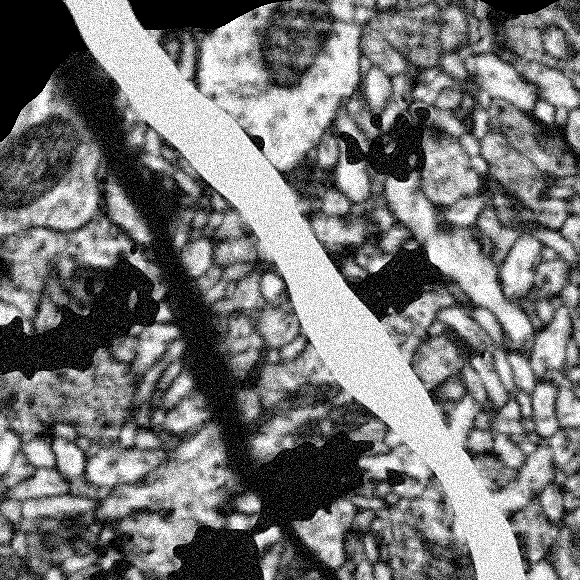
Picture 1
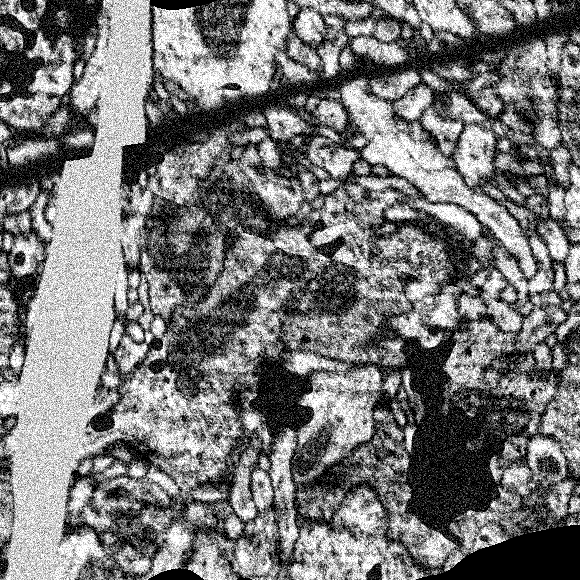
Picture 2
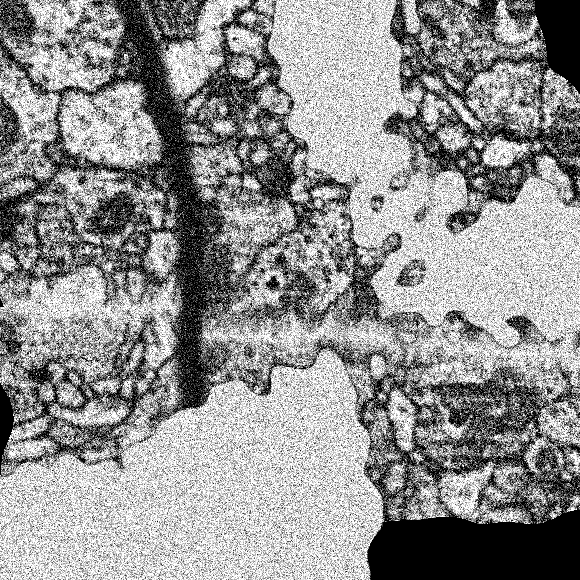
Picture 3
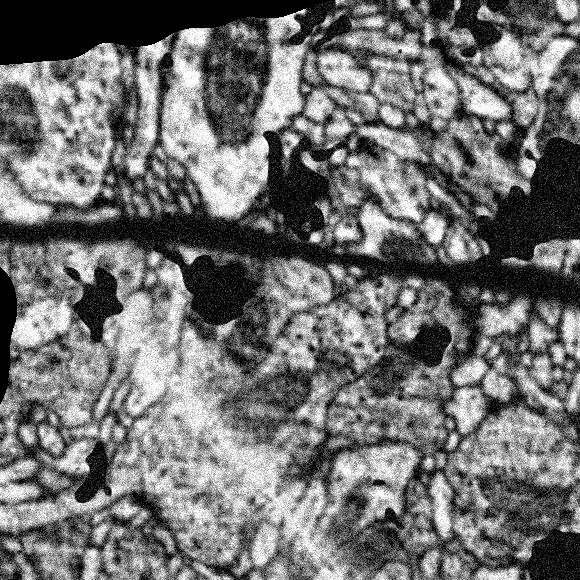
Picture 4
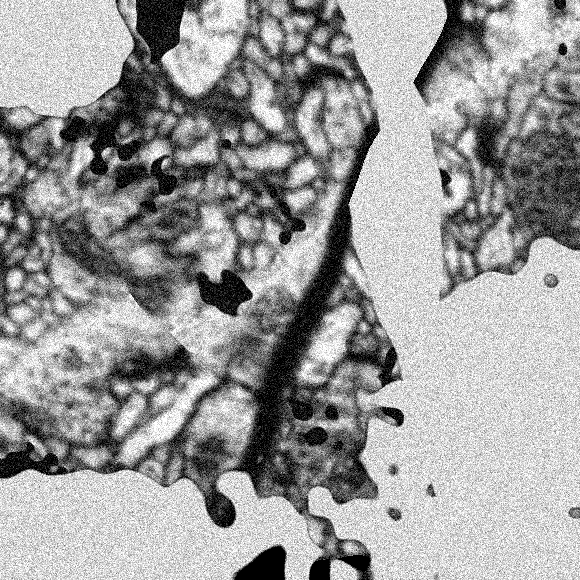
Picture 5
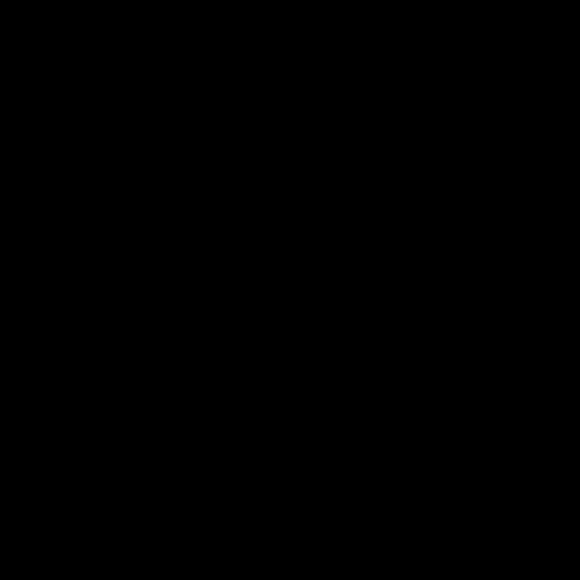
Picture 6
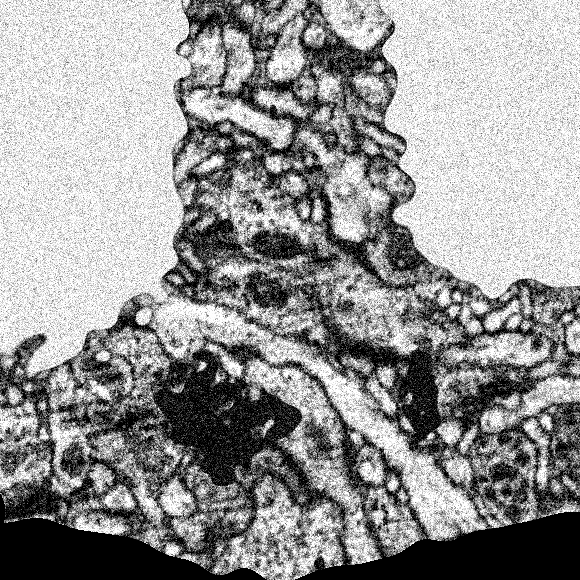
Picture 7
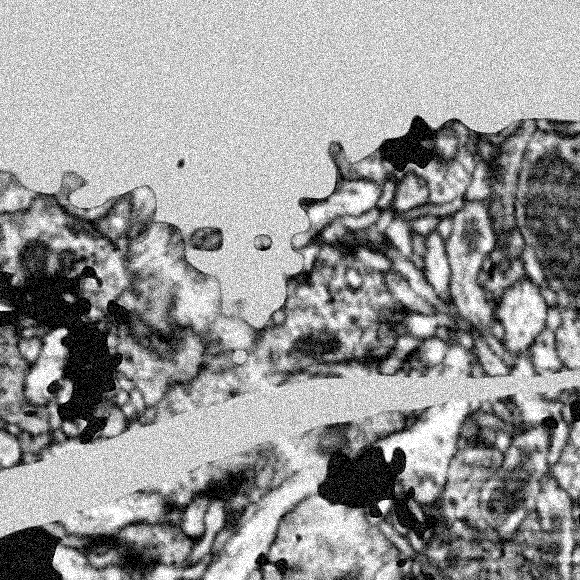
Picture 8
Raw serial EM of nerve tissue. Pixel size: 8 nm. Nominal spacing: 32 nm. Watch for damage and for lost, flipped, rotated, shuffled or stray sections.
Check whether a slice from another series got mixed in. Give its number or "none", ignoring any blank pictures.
none

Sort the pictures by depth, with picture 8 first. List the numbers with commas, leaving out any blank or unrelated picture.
8, 7, 5, 1, 2, 4, 3

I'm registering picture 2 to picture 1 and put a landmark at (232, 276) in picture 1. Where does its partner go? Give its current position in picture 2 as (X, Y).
(233, 144)

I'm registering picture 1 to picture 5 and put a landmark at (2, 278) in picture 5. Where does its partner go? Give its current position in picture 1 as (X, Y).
(169, 382)

